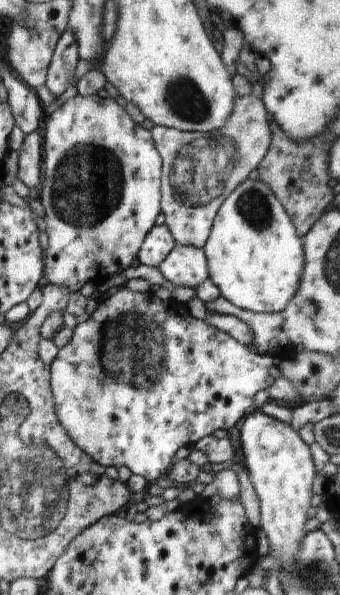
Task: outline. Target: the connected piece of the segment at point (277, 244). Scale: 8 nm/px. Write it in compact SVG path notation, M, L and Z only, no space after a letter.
M247 178L229 194L217 210L210 235L202 247L207 258L209 279L220 295L235 307L252 312L280 312L296 294L299 278L304 272L303 242L298 236L293 219L282 202L265 182Z

